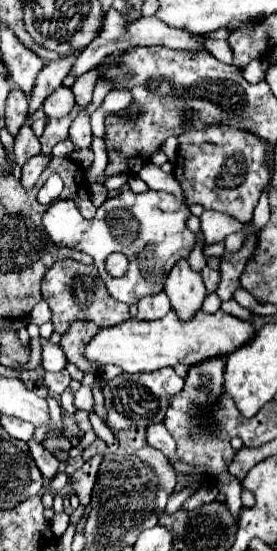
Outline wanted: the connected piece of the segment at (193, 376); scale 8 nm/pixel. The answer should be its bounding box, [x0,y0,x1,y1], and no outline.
[163,357,235,481]

